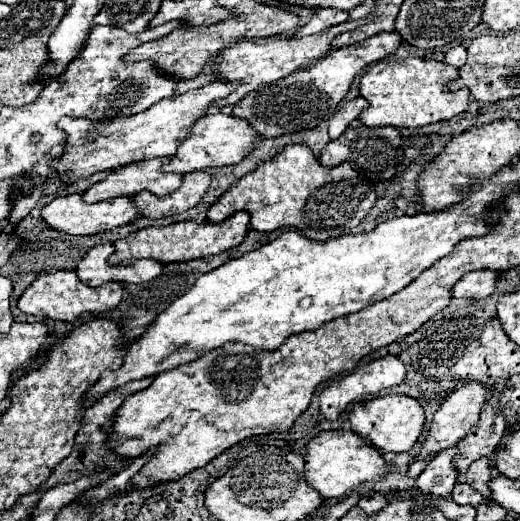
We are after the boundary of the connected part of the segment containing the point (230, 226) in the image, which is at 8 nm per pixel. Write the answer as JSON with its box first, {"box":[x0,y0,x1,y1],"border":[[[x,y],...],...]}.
{"box":[109,212,249,264],"border":[[[237,212],[235,216],[227,218],[221,224],[197,224],[197,222],[177,222],[165,228],[143,228],[131,236],[127,236],[125,240],[119,240],[115,244],[115,252],[109,258],[111,264],[121,264],[123,260],[129,258],[153,258],[161,264],[167,262],[185,262],[185,260],[197,260],[197,258],[205,258],[205,256],[215,256],[219,252],[225,252],[229,248],[239,246],[247,232],[249,232],[249,212]]]}

